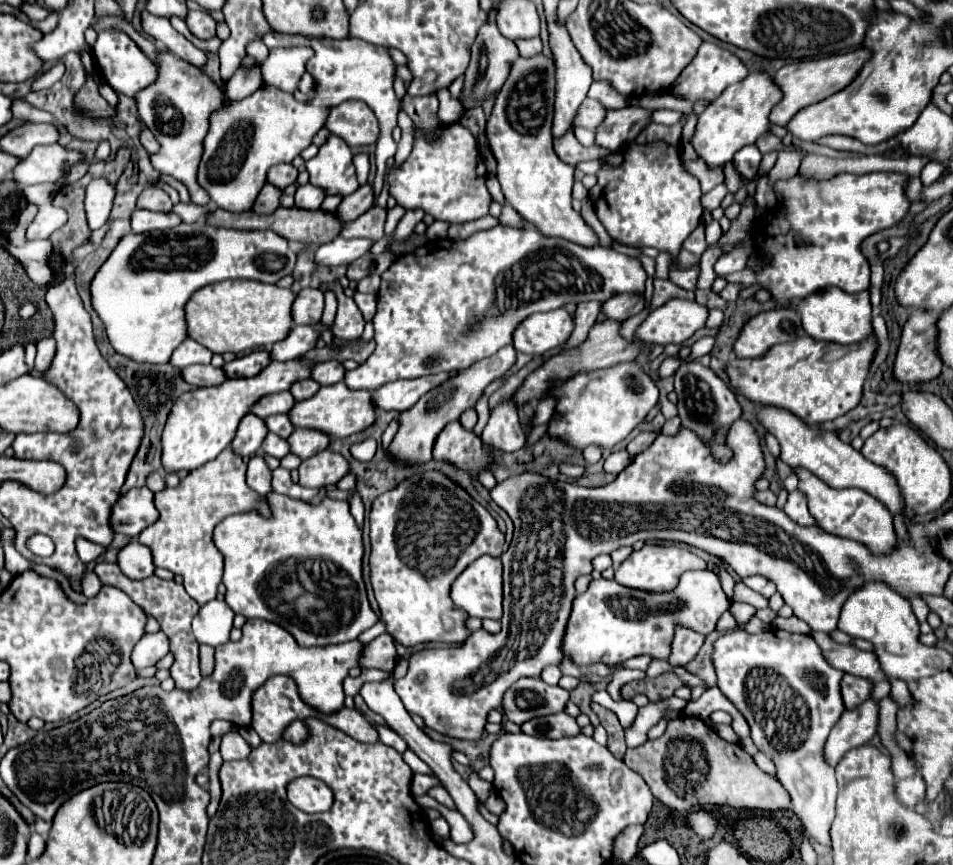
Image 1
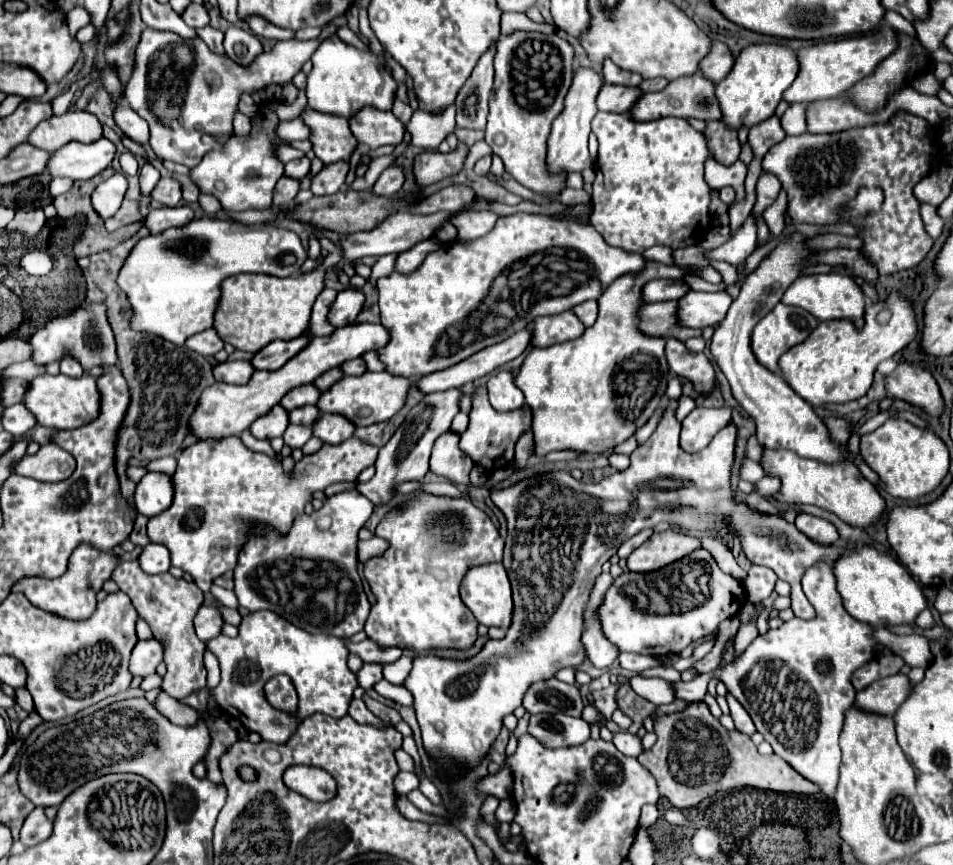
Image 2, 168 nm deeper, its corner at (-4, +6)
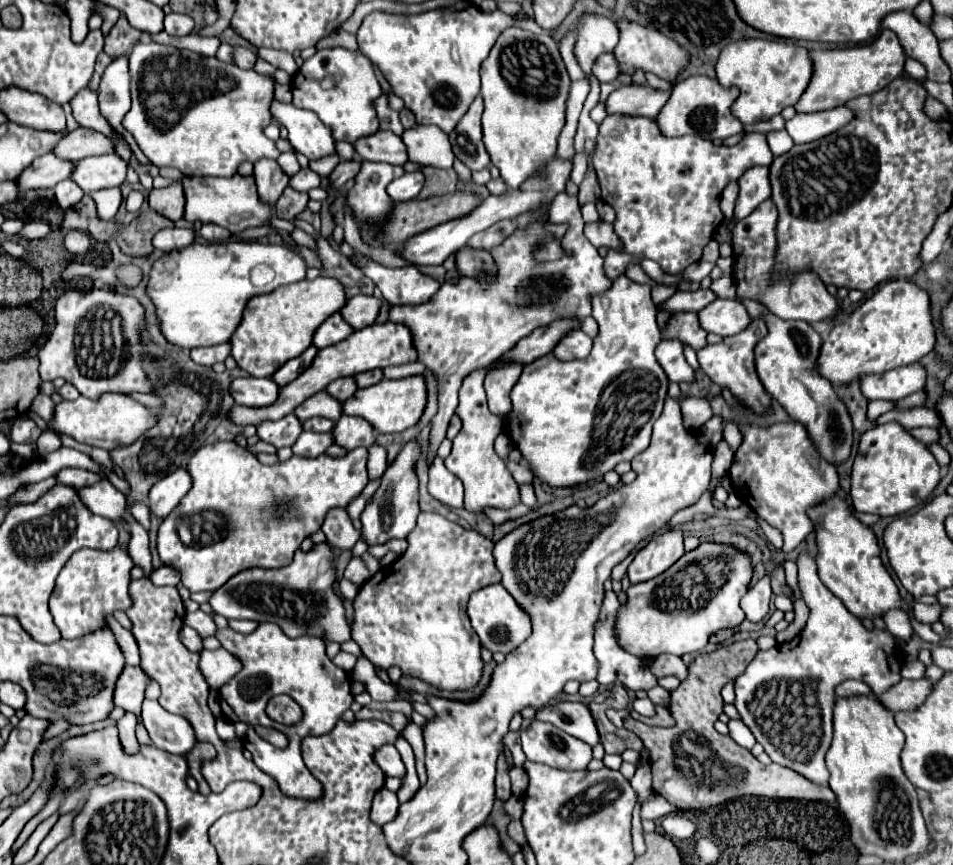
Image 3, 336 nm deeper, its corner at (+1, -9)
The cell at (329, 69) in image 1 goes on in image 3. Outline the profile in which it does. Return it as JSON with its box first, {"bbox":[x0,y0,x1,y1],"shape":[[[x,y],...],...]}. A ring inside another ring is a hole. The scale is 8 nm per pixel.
{"bbox":[291,47,383,143],"shape":[[[343,47],[321,49],[307,59],[291,81],[293,103],[301,109],[311,109],[333,131],[335,141],[355,143],[361,137],[379,131],[375,99],[383,95],[371,61],[361,51],[349,51]]]}

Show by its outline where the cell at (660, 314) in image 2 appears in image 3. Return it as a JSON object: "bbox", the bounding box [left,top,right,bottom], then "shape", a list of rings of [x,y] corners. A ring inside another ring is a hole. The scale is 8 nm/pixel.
{"bbox":[663,313,707,351],"shape":[[[675,313],[667,325],[667,329],[663,331],[665,339],[679,339],[681,343],[691,345],[695,351],[703,349],[707,345],[705,337],[707,331],[701,327],[701,323],[697,323],[697,313]]]}

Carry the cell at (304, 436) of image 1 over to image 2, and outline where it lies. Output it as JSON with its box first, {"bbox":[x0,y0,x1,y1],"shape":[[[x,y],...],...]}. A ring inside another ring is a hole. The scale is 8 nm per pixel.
{"bbox":[314,414,354,444],"shape":[[[320,414],[314,422],[314,436],[324,444],[340,444],[354,434],[354,424],[350,424],[344,416]]]}

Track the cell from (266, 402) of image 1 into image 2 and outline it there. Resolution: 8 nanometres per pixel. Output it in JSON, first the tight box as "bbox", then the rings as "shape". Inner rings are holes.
{"bbox":[280,384,320,410],"shape":[[[304,384],[298,388],[292,388],[282,400],[280,406],[284,406],[286,410],[298,408],[298,406],[306,406],[306,404],[316,404],[320,398],[320,390],[314,384]]]}

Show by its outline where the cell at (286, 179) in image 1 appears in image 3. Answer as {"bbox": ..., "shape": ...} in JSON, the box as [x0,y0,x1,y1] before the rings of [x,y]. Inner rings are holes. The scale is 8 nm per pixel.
{"bbox":[289,169,321,191],"shape":[[[301,169],[297,175],[291,177],[289,185],[297,191],[309,191],[309,189],[315,189],[321,185],[321,177],[311,169]]]}

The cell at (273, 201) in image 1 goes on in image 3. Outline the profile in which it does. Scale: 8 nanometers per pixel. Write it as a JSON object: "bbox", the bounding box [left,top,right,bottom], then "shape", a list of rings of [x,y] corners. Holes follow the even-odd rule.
{"bbox":[275,187,309,221],"shape":[[[287,187],[287,189],[283,191],[283,195],[279,197],[277,205],[275,205],[277,217],[279,217],[279,219],[293,221],[301,211],[305,211],[307,201],[309,201],[309,195],[307,195],[307,193],[299,193],[299,191],[295,191],[293,187]]]}

